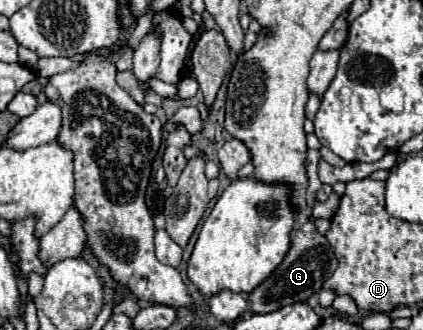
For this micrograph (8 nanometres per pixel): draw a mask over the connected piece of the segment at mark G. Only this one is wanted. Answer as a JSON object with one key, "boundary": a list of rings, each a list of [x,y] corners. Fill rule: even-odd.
{"boundary":[[[307,220],[293,232],[291,248],[289,248],[285,260],[275,268],[275,272],[263,284],[259,284],[251,294],[247,294],[247,302],[255,314],[269,314],[287,304],[307,302],[313,294],[317,294],[321,290],[323,272],[333,270],[333,268],[337,268],[337,258],[329,246],[329,242],[325,240],[325,236],[321,236],[315,230],[313,222]]]}

